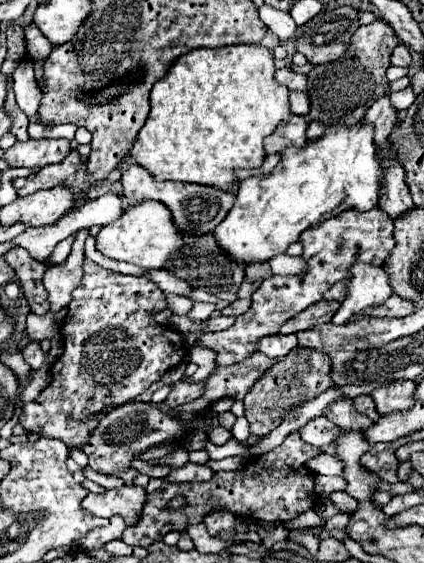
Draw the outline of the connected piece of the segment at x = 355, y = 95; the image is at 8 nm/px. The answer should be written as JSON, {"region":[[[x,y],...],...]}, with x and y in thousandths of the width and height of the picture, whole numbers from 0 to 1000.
{"region":[[[882,36],[877,43],[868,46],[849,46],[840,57],[835,57],[835,67],[811,96],[811,107],[788,107],[778,114],[755,114],[755,117],[741,117],[731,128],[726,128],[726,174],[731,174],[731,202],[726,210],[736,217],[755,217],[755,220],[797,220],[797,224],[835,224],[844,220],[863,195],[877,188],[877,181],[887,181],[887,174],[901,174],[920,163],[915,156],[915,139],[910,139],[910,124],[920,117],[920,96],[925,89],[934,85],[939,78],[939,67],[925,53],[925,46],[915,46],[910,39],[901,36]]]}

